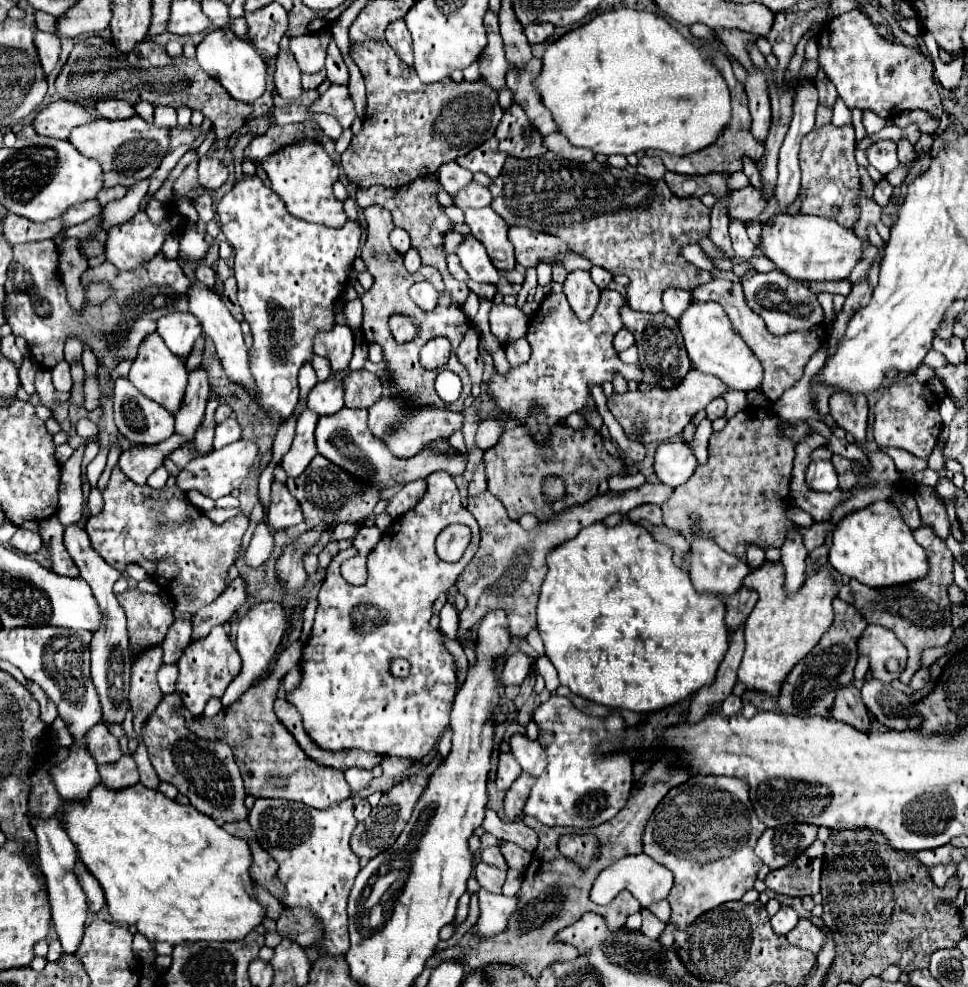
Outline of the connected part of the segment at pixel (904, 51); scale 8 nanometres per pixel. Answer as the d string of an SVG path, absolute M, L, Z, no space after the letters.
M859 10L840 14L838 18L824 22L818 34L818 46L818 62L848 108L868 108L886 120L916 108L930 110L934 116L942 114L942 100L934 82L932 60L910 46L882 38L872 20Z

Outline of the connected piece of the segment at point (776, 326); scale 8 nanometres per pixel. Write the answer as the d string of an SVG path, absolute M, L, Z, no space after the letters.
M772 270L768 274L756 274L742 282L748 306L762 316L768 330L774 336L782 336L796 330L810 330L824 322L824 310L816 298L816 294L804 284L788 278L782 270Z

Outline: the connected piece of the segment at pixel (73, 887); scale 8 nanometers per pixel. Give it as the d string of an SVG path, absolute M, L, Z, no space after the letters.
M58 818L50 820L32 820L32 828L38 838L38 856L42 874L48 882L48 900L52 906L52 922L56 928L56 934L62 942L62 950L66 954L74 954L76 946L80 944L80 938L84 934L84 920L86 920L86 892L74 872L78 854L76 846L68 838L68 834L62 830Z

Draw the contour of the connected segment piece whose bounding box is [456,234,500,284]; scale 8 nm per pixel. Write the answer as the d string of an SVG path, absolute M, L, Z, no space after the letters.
M472 234L464 236L464 240L460 242L456 256L460 258L462 268L468 272L468 276L476 282L490 282L490 284L498 284L500 280L500 272L492 266L484 246L480 246L480 242L476 242L476 238L472 238Z

